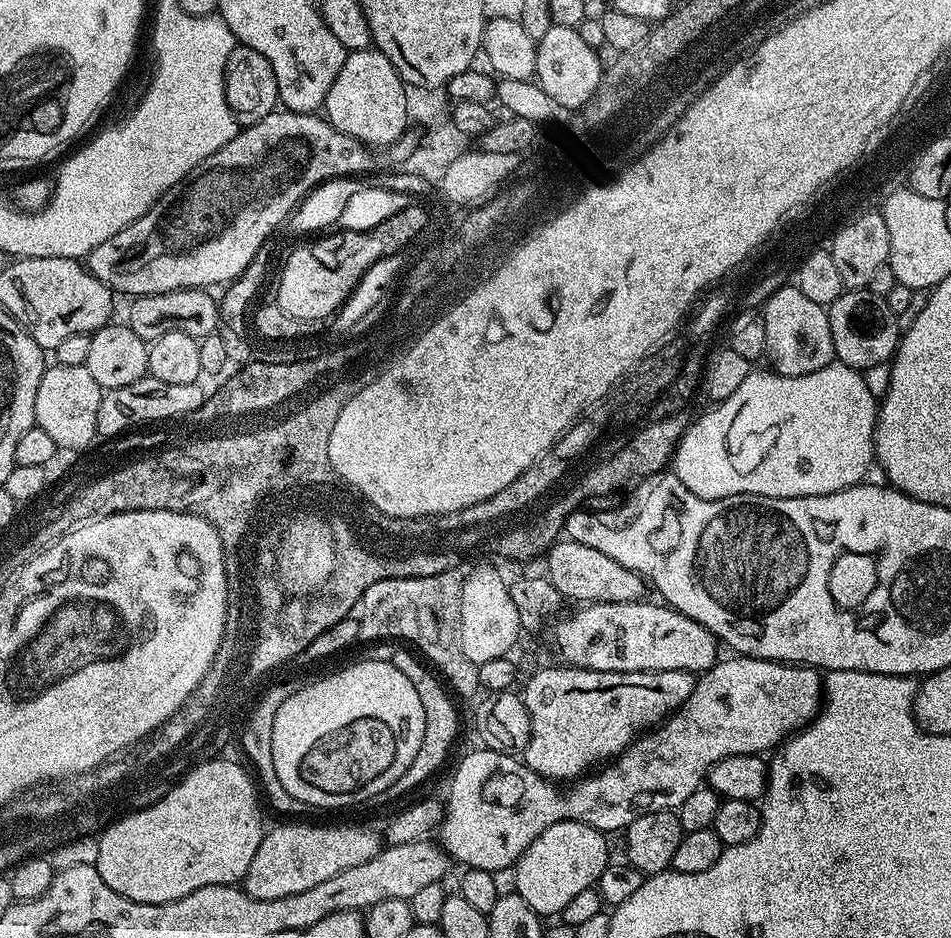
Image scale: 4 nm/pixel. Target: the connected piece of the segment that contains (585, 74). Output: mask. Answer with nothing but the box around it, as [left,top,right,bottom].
[534,24,605,109]

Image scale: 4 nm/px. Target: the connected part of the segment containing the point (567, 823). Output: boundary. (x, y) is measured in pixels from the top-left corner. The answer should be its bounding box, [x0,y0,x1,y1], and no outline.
[516,820,610,917]

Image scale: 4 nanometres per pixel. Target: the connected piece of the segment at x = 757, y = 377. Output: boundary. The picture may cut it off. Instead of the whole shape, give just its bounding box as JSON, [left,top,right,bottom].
[674,362,878,500]

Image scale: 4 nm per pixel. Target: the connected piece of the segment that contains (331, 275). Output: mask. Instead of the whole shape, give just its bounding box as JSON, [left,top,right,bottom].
[274,240,380,317]

